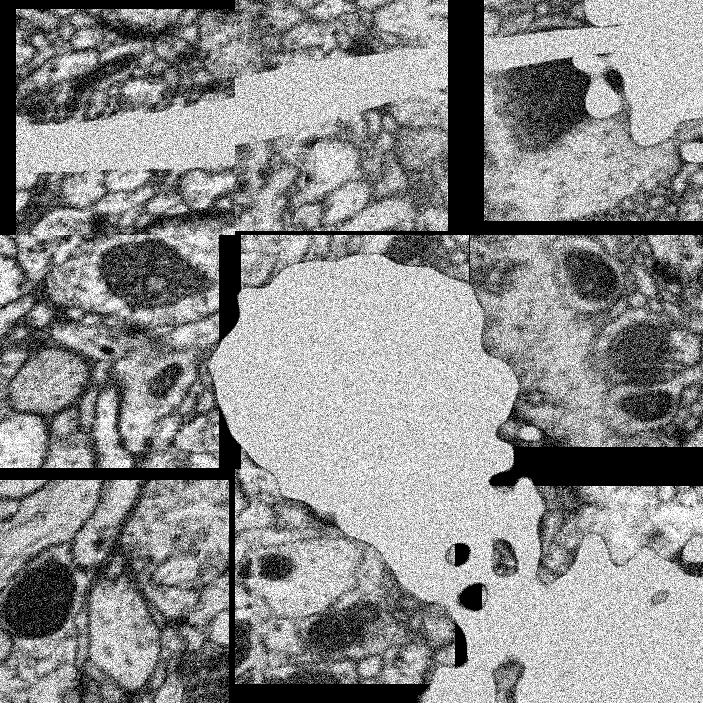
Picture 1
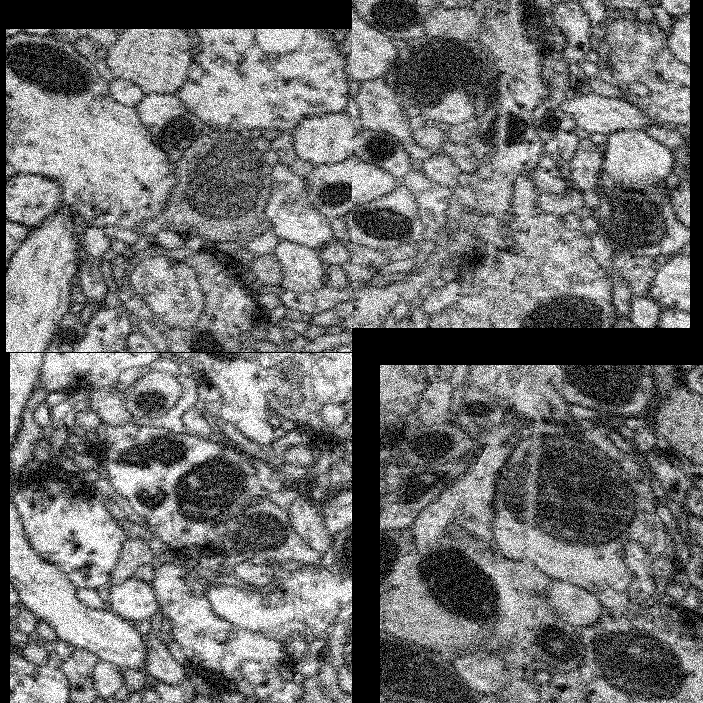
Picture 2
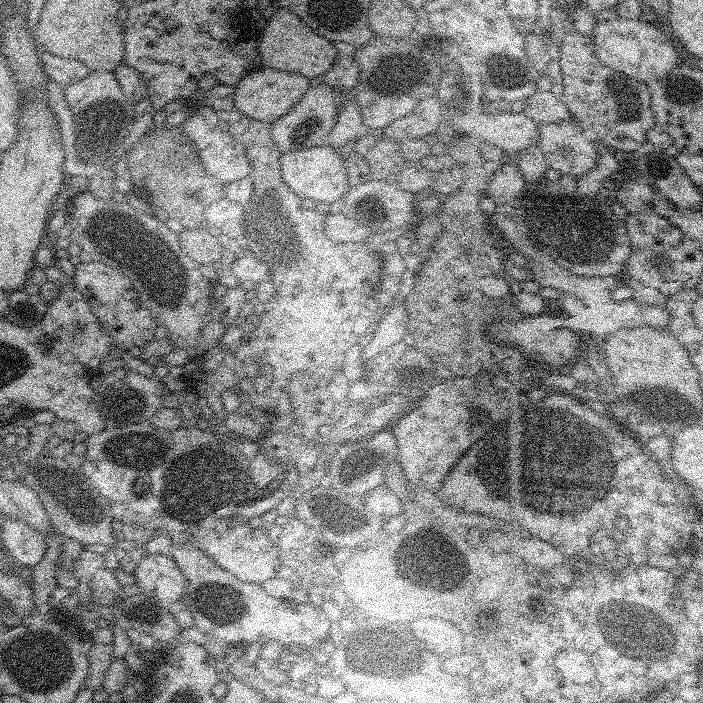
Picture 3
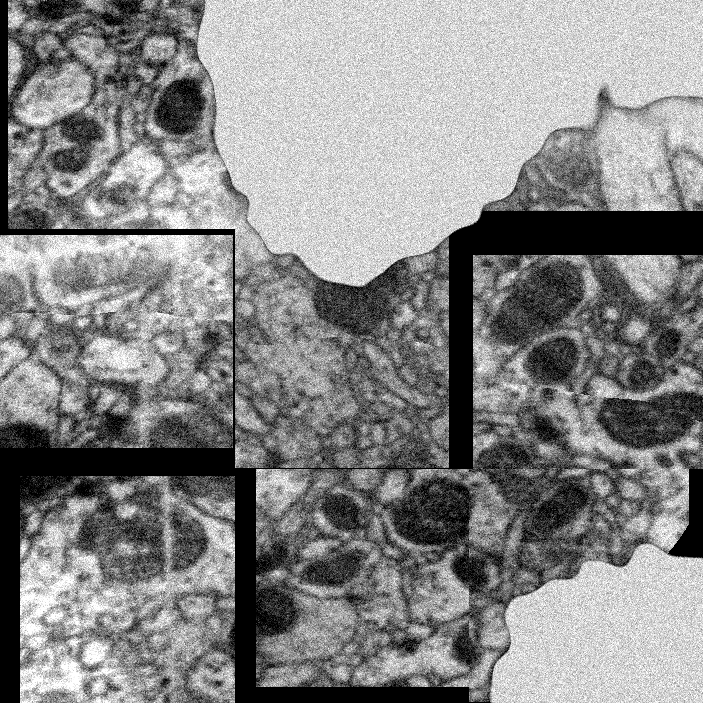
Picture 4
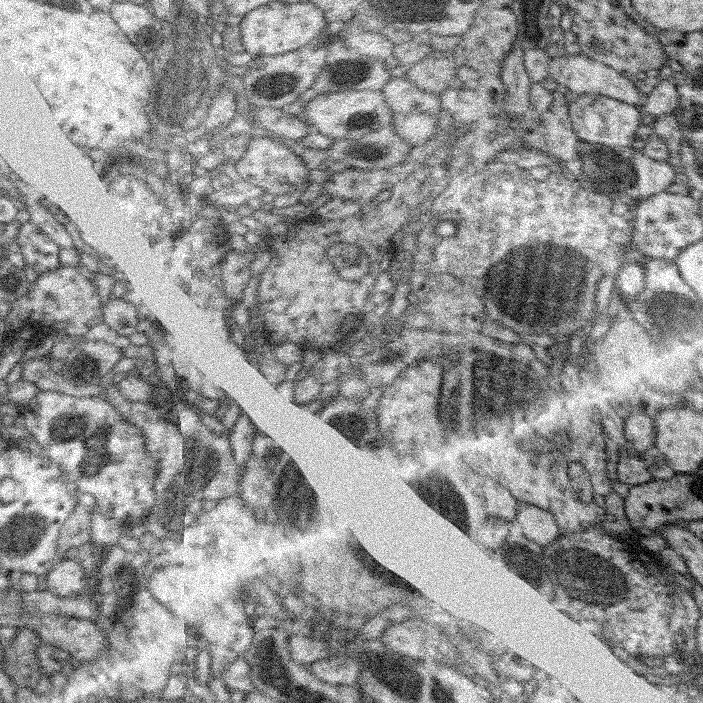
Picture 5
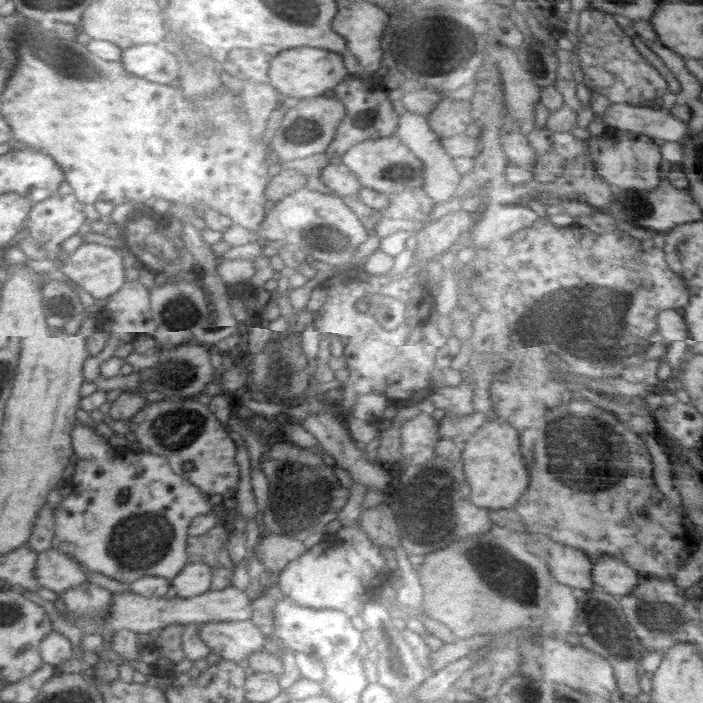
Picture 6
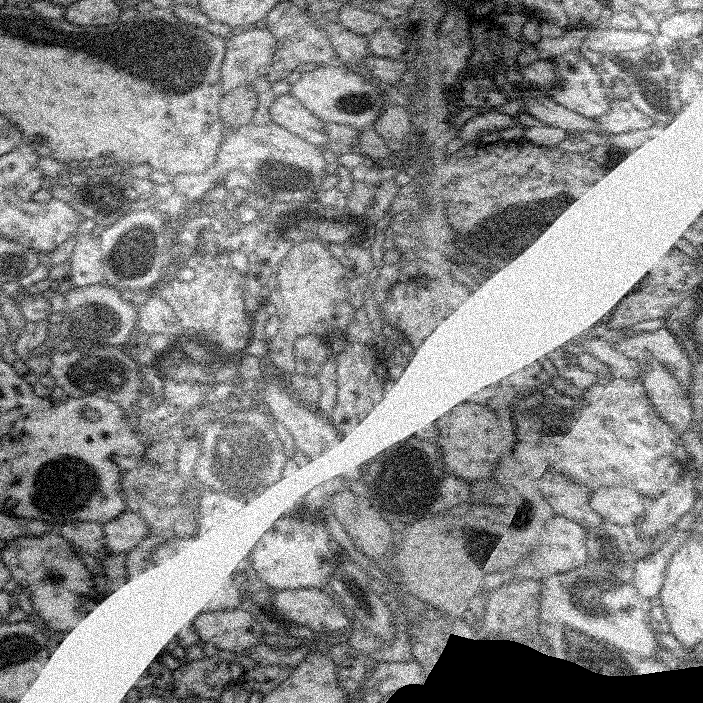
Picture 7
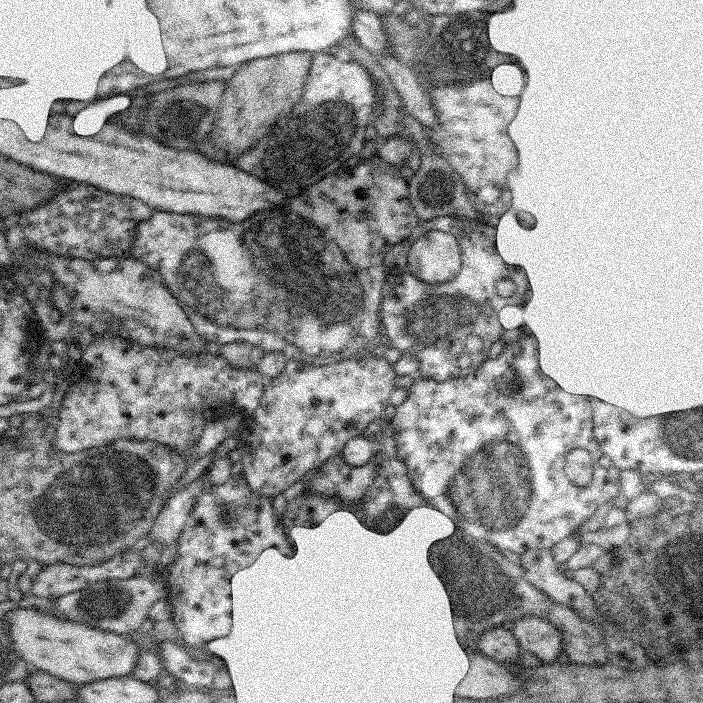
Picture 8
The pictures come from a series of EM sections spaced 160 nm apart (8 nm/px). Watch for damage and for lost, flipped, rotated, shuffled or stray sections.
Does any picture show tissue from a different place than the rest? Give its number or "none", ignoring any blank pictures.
8

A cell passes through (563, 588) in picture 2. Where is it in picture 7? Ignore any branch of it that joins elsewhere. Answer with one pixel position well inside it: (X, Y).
(622, 505)

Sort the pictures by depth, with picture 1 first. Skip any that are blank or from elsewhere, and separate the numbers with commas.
1, 7, 6, 5, 2, 3, 4

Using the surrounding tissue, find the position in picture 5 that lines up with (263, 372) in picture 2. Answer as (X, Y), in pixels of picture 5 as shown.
(220, 281)

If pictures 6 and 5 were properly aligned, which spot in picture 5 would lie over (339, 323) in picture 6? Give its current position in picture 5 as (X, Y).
(304, 270)

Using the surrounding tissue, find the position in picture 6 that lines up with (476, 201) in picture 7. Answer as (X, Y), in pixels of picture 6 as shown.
(539, 291)

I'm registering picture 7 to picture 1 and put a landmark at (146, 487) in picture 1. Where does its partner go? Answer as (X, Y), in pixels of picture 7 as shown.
(656, 424)

